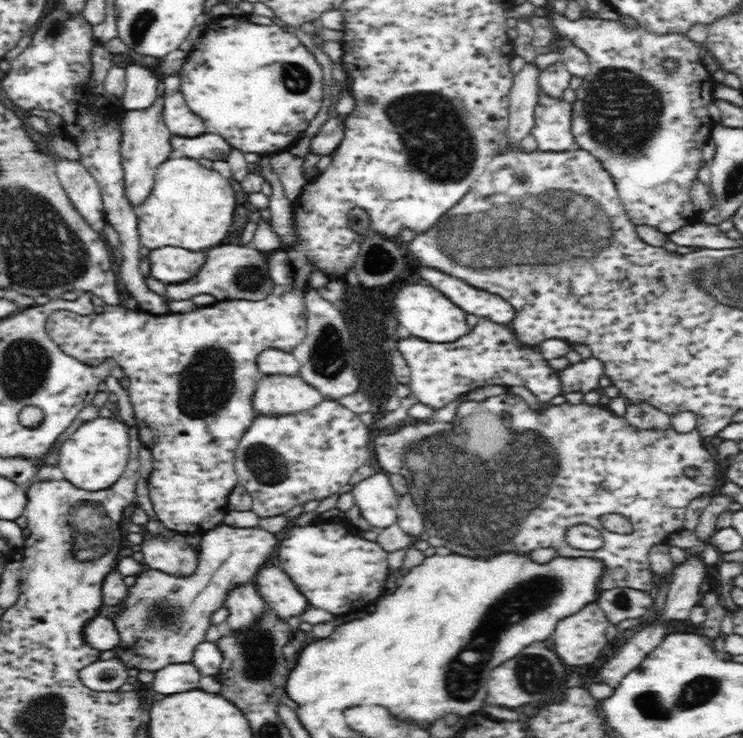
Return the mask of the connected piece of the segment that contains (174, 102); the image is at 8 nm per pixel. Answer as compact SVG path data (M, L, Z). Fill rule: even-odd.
M182 69L172 72L170 76L162 77L165 86L165 105L163 119L174 136L184 138L198 138L206 134L206 123L190 112L184 104L180 87L182 82Z

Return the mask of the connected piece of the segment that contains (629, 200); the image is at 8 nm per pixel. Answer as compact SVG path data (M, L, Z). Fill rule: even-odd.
M549 7L545 11L545 15L550 23L552 23L552 28L556 34L560 34L562 38L567 40L567 43L573 44L588 56L590 63L588 76L585 79L582 79L580 88L575 90L577 99L573 102L574 120L572 130L578 148L589 152L598 158L598 160L604 164L604 168L610 172L611 177L615 180L626 218L632 224L649 226L665 235L679 231L681 228L687 227L688 224L692 225L694 216L692 216L692 210L690 210L690 202L688 202L688 194L686 194L686 192L688 192L690 182L696 178L698 170L704 165L701 150L708 144L708 140L711 139L711 129L716 125L716 122L711 120L708 112L708 106L716 100L714 98L714 86L716 81L710 72L706 70L706 67L699 57L699 51L703 45L691 41L687 36L680 36L680 34L668 34L668 36L665 37L658 37L656 34L650 34L644 31L639 24L632 27L626 27L620 20L604 20L596 17L580 17L578 19L572 19L568 18L566 15L556 13L556 11ZM668 56L670 58L679 59L680 68L677 73L668 75L668 73L662 71L660 62L662 62L664 58L668 58Z

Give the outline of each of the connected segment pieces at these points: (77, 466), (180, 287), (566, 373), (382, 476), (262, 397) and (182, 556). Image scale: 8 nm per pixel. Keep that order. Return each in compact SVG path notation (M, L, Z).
M100 417L98 420L91 420L79 426L68 440L62 441L53 462L62 471L64 481L72 484L73 487L91 493L100 492L112 488L126 472L130 460L130 442L129 427L114 418Z
M217 246L208 252L208 260L194 280L188 284L170 284L164 292L164 302L180 302L192 299L197 294L211 294L217 302L232 300L264 300L272 292L271 274L269 273L270 253L252 246Z
M595 356L560 371L564 392L590 392L598 388L600 378L606 376L606 365Z
M378 472L364 478L351 493L371 526L388 528L396 523L399 494L388 472Z
M264 375L257 382L256 413L302 412L314 408L325 398L300 375Z
M146 536L144 558L150 568L176 578L188 578L196 574L198 568L198 554L194 550L190 550L182 542L172 542L164 538Z

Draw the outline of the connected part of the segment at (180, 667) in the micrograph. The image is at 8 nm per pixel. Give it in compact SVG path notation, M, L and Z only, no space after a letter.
M172 664L156 672L156 680L152 688L160 694L172 696L196 690L200 682L200 674L192 664Z

